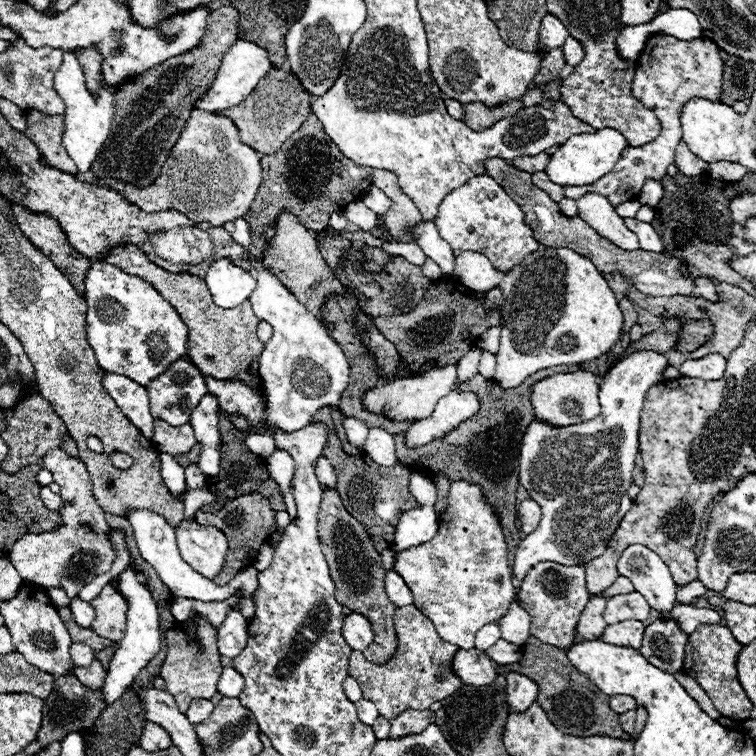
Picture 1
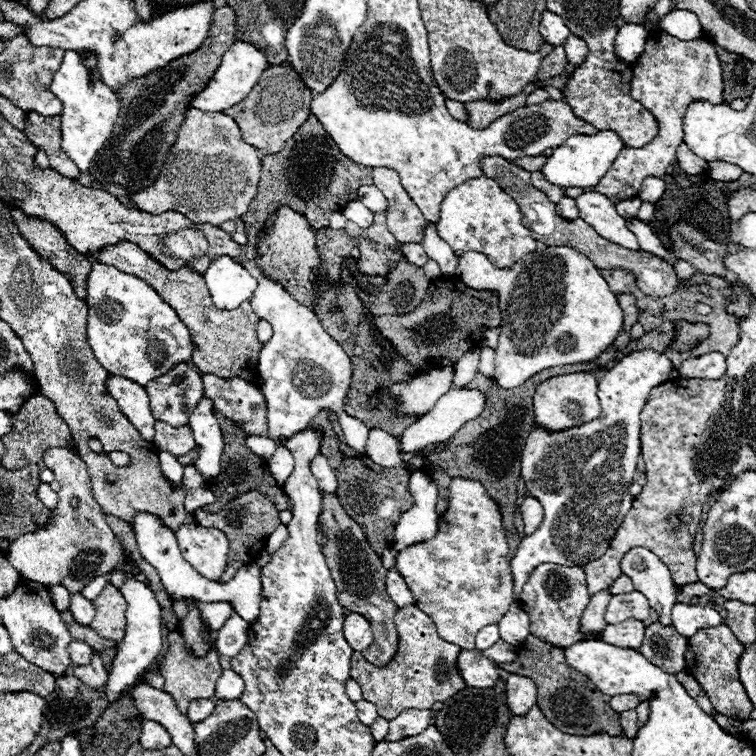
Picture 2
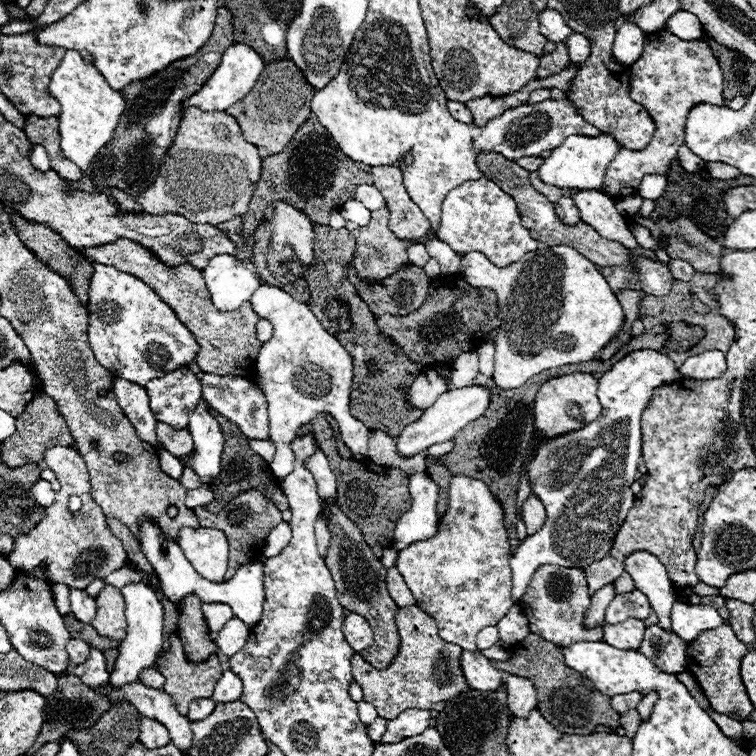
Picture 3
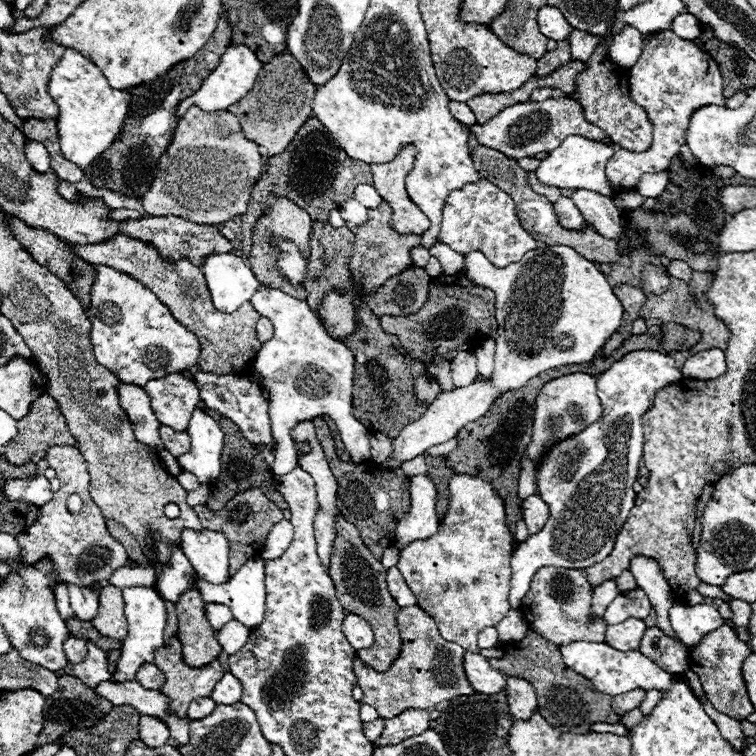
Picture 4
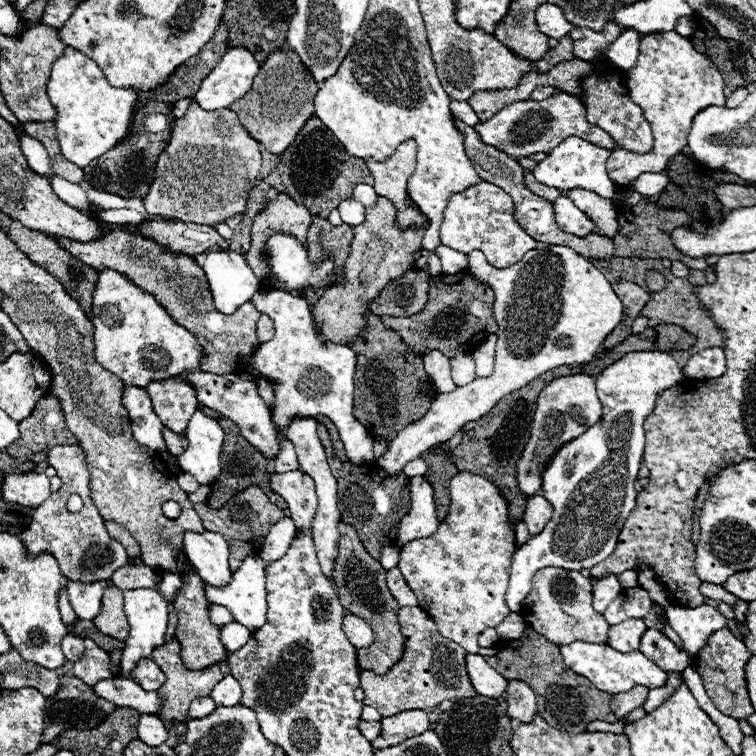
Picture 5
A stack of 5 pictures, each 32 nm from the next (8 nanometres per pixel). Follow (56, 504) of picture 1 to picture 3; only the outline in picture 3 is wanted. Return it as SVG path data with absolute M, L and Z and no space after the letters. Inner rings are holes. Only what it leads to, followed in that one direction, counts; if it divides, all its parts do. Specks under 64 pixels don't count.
M38 480L36 484L32 484L32 488L28 490L28 498L32 498L42 506L50 506L54 503L55 492L52 492L50 484L46 480Z

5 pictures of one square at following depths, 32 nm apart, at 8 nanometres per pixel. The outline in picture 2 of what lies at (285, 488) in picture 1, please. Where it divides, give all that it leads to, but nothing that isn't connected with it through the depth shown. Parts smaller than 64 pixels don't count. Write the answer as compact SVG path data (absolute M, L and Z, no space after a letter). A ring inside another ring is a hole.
M262 274L258 276L258 288L250 298L252 310L258 318L264 318L272 324L274 334L268 342L264 342L262 352L258 356L258 386L268 402L268 436L276 442L276 452L268 460L268 470L274 480L284 486L286 478L294 470L292 452L280 442L280 438L292 438L298 430L306 428L312 418L320 410L334 412L344 434L344 442L352 446L358 454L366 454L368 428L358 418L346 414L346 394L352 382L352 362L344 348L322 328L316 314L294 300L282 286L266 280Z

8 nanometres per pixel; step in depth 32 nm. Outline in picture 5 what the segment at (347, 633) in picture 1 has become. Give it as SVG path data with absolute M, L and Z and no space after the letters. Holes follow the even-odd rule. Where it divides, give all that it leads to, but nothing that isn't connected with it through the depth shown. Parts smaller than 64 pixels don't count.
M350 614L350 616L344 618L342 630L350 638L350 642L352 642L354 648L366 648L366 646L370 646L374 642L370 626L362 618L358 618L354 614Z

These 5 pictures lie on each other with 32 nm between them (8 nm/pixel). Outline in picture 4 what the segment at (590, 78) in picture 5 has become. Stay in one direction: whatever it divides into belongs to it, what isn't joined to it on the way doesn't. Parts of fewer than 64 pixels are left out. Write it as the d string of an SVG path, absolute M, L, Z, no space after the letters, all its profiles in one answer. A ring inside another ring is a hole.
M610 42L606 46L598 46L596 54L586 62L588 70L578 76L578 82L576 82L578 92L572 94L572 98L578 98L580 106L584 108L586 120L606 130L606 134L610 134L610 138L620 148L626 148L632 152L646 152L652 144L652 122L646 118L646 112L642 110L642 106L630 100L628 78L626 78L628 70L610 62L608 46Z

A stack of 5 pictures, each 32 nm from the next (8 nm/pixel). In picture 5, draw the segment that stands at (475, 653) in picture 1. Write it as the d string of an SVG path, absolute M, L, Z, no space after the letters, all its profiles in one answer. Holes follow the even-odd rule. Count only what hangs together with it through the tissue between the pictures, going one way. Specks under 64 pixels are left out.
M468 654L466 666L468 666L470 682L474 684L474 688L480 696L500 698L506 694L508 680L500 672L496 672L494 668L490 668L488 662L480 654Z

